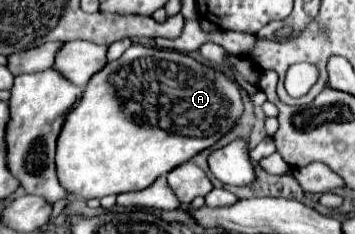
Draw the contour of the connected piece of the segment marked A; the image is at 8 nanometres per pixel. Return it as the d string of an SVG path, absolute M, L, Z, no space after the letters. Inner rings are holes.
M133 45L125 51L121 59L109 61L105 69L91 77L81 103L67 117L61 137L57 139L55 161L59 181L69 193L79 199L101 199L111 193L119 195L145 189L157 177L171 171L167 175L169 185L173 187L177 199L183 205L189 205L195 197L205 197L213 189L203 169L199 169L189 159L199 155L203 149L213 147L227 131L231 131L239 123L241 115L241 93L237 83L229 79L227 73L207 67L179 51Z

